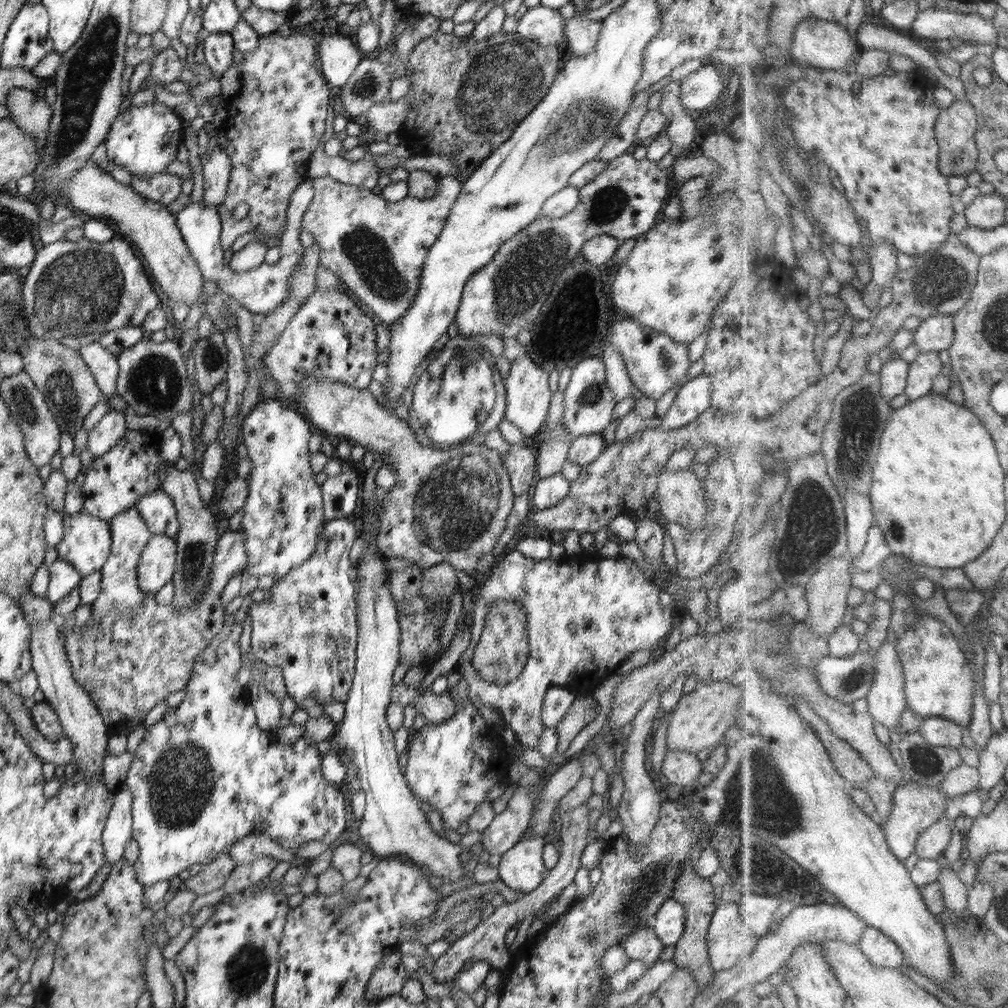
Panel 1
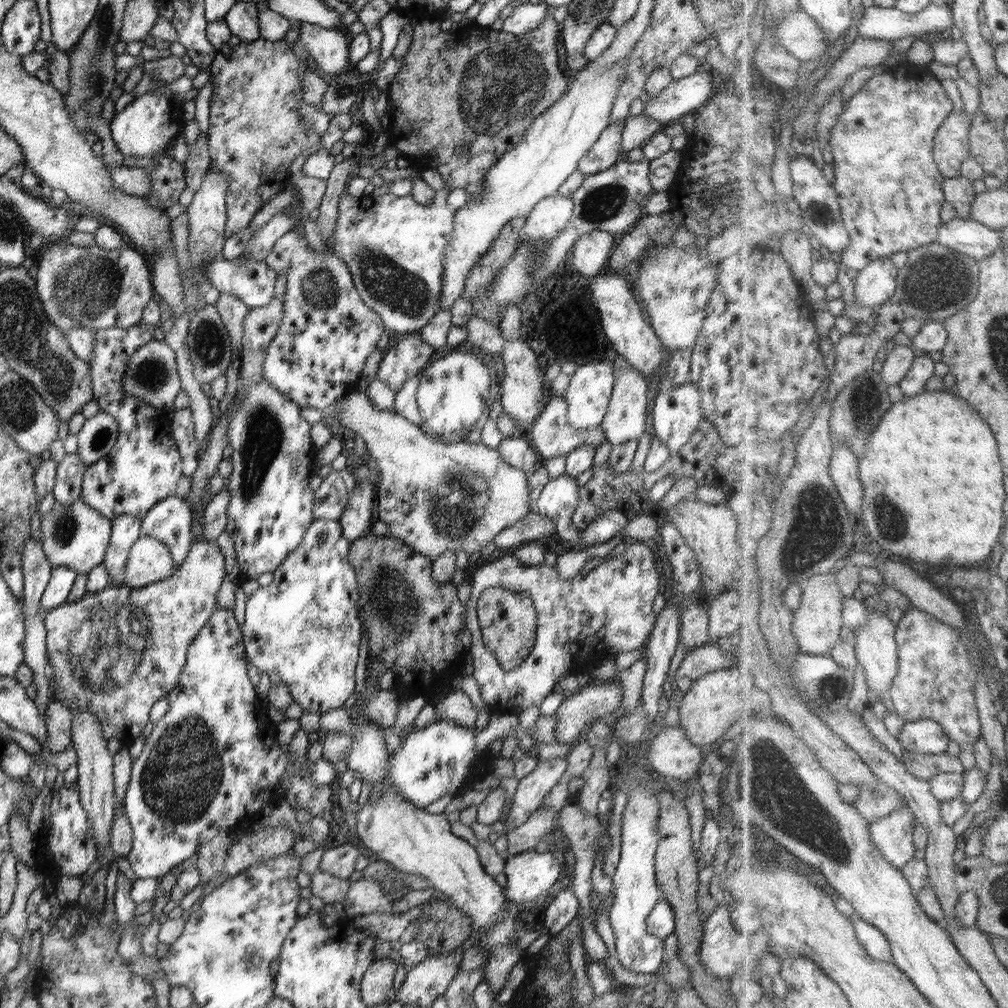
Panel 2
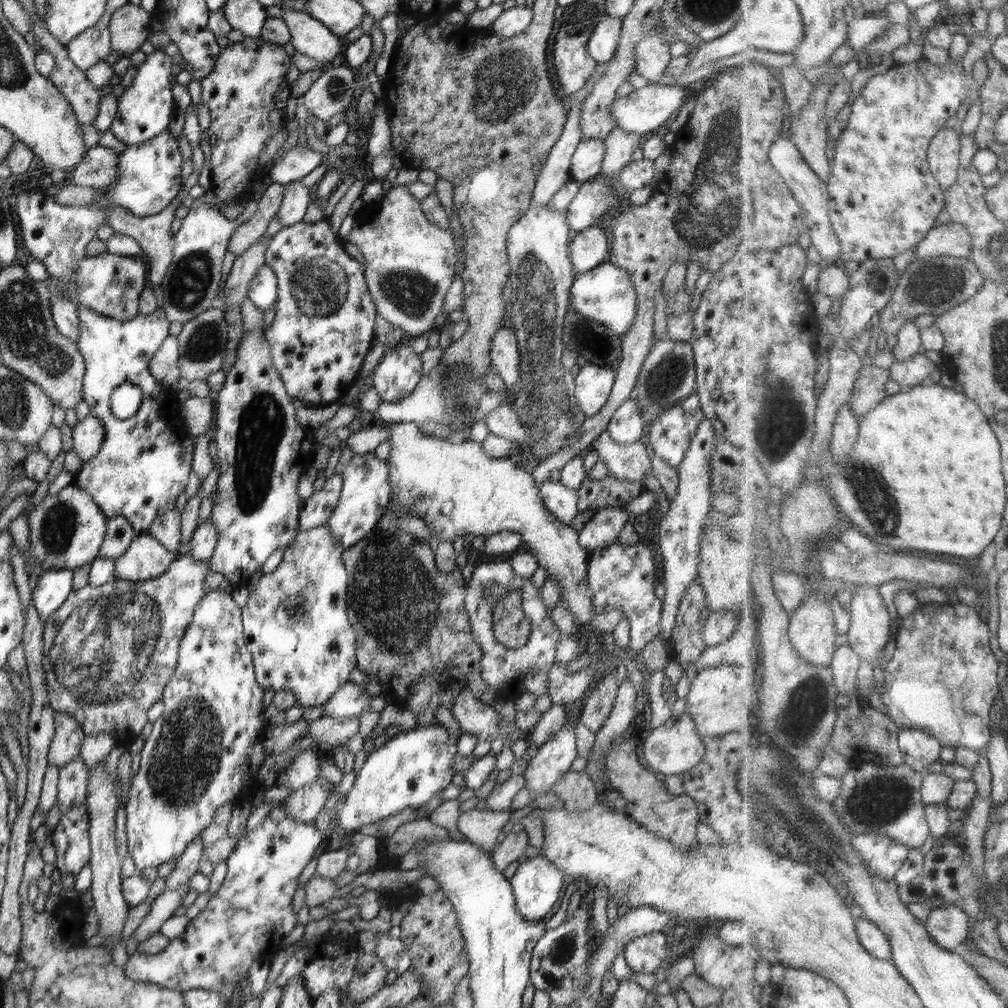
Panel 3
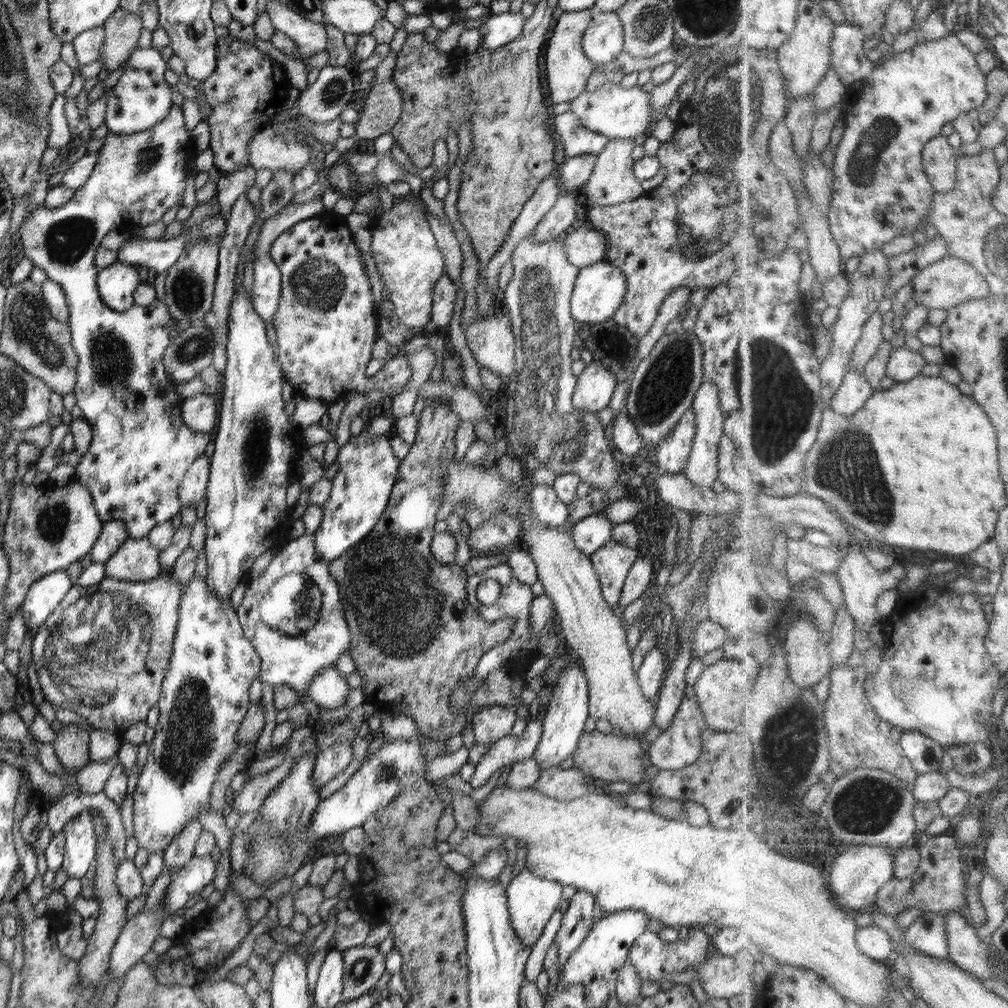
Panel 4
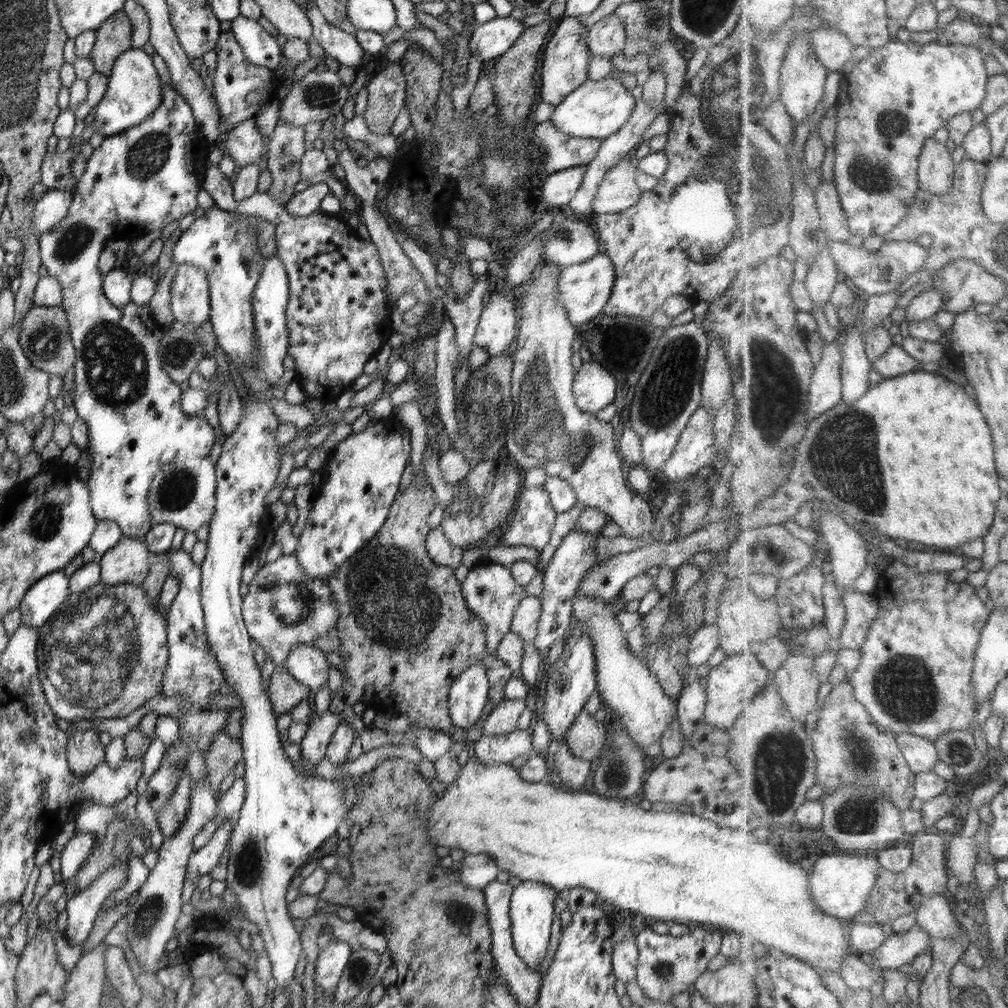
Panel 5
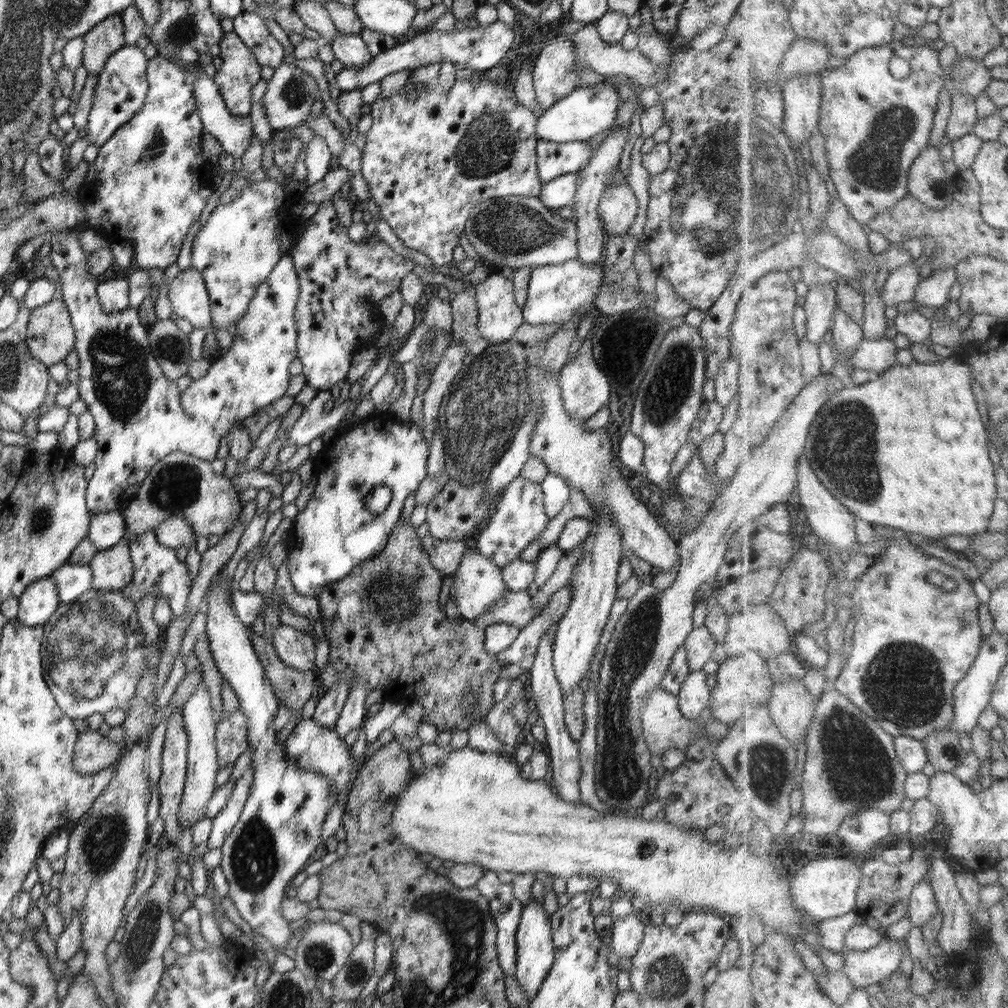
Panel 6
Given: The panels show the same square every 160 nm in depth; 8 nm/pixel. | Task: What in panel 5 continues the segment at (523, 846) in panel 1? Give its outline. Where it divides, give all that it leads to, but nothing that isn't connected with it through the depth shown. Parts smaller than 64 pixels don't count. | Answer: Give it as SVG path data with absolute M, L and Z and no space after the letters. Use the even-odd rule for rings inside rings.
M520 881L513 887L510 897L509 917L511 920L511 937L513 947L518 956L529 966L538 971L542 960L546 956L550 940L550 926L554 920L554 900L557 892L551 886L536 881Z

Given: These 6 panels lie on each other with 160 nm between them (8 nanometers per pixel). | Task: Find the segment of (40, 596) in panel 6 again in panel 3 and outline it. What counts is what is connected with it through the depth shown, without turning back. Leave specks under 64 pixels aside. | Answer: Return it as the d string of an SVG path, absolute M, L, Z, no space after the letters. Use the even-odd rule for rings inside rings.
M70 570L44 571L32 588L32 606L42 620L48 619L72 593L73 574Z

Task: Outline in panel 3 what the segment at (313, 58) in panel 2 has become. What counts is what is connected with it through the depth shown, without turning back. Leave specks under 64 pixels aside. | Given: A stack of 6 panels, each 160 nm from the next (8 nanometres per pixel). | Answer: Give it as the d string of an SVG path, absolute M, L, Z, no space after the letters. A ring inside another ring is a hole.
M284 9L281 19L288 25L291 42L296 51L330 65L341 58L340 37L306 11Z

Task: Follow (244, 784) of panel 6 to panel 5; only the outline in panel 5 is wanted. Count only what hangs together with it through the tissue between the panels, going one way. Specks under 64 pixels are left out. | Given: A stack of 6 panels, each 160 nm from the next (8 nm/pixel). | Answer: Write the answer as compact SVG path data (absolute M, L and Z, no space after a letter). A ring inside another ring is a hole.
M225 819L223 824L218 825L210 842L190 858L185 874L188 880L197 883L201 876L210 875L212 868L219 864L219 860L226 850L230 828L232 828L229 819Z

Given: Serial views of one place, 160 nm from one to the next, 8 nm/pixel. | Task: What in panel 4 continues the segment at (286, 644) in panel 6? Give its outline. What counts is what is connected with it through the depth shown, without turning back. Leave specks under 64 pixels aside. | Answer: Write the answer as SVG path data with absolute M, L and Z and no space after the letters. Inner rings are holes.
M329 666L321 668L313 676L307 694L320 708L334 711L346 704L345 696L350 692L350 689L346 678L337 671L335 666Z

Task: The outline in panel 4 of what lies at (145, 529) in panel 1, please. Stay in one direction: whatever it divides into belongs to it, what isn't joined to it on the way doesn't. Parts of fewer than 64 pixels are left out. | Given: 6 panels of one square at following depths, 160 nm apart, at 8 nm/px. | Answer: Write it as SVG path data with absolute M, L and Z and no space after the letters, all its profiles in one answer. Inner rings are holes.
M119 520L103 523L98 540L90 551L93 562L105 563L130 536L126 525Z

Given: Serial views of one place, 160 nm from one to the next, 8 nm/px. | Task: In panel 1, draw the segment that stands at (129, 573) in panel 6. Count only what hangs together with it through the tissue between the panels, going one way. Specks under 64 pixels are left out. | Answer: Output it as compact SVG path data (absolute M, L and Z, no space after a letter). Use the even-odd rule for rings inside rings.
M163 534L153 535L143 548L136 576L138 588L152 595L172 581L177 557L176 541Z

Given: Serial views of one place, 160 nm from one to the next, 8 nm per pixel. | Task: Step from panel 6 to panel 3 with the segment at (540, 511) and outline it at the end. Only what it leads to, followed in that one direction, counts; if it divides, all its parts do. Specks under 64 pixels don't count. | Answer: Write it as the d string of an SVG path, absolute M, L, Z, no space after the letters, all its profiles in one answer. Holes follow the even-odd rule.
M560 481L537 482L544 506L565 525L578 517L578 493Z

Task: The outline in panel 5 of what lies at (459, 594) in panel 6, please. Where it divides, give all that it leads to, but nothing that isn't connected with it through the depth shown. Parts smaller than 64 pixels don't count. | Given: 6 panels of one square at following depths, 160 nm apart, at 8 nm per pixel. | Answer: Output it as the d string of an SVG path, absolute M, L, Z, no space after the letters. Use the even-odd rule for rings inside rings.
M480 564L470 569L460 589L462 589L466 606L484 622L487 637L486 649L488 653L494 655L504 635L511 631L514 611L520 604L520 600L527 596L525 588L516 584L508 567L500 564Z

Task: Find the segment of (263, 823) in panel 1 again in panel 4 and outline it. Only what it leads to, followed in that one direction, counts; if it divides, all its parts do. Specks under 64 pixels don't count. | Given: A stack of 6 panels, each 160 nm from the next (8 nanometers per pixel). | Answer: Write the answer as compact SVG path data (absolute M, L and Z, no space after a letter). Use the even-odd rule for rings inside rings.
M192 577L187 586L183 588L182 597L180 598L180 607L178 607L178 625L176 625L176 635L174 635L174 641L172 642L172 655L170 656L169 669L166 676L162 681L160 698L157 703L159 710L158 724L154 728L154 740L149 745L149 752L146 760L146 764L140 772L137 785L132 794L132 810L133 810L133 824L134 824L134 836L138 847L146 849L150 853L161 853L168 847L168 844L172 842L172 839L182 832L182 829L193 818L200 816L201 812L205 809L211 810L210 793L213 789L214 783L217 781L218 771L221 769L222 763L230 758L230 755L239 747L236 741L236 731L240 726L240 723L244 720L246 712L248 711L250 704L253 700L253 696L250 692L250 686L256 676L259 676L260 672L260 656L256 653L256 649L250 643L249 639L243 634L243 630L240 626L238 616L236 616L235 609L225 602L222 602L216 594L212 594L204 579L200 577Z

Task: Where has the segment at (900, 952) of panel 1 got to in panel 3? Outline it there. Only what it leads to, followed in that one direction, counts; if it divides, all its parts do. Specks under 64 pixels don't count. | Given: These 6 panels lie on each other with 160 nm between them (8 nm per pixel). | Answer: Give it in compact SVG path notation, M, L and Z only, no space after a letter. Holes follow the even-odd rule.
M868 917L857 918L857 931L862 944L876 957L892 961L894 958L893 943L889 934Z

